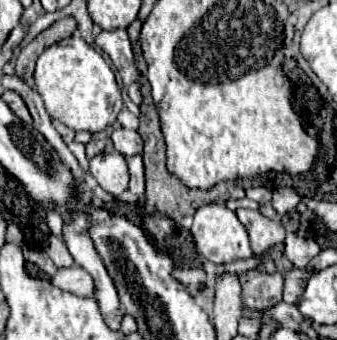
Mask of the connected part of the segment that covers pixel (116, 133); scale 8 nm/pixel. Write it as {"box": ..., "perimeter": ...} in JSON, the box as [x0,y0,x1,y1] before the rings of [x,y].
{"box":[111,128,143,156],"perimeter":[[[117,128],[117,130],[113,130],[111,140],[115,144],[115,150],[121,152],[123,156],[135,156],[135,154],[143,152],[143,140],[137,130]]]}

